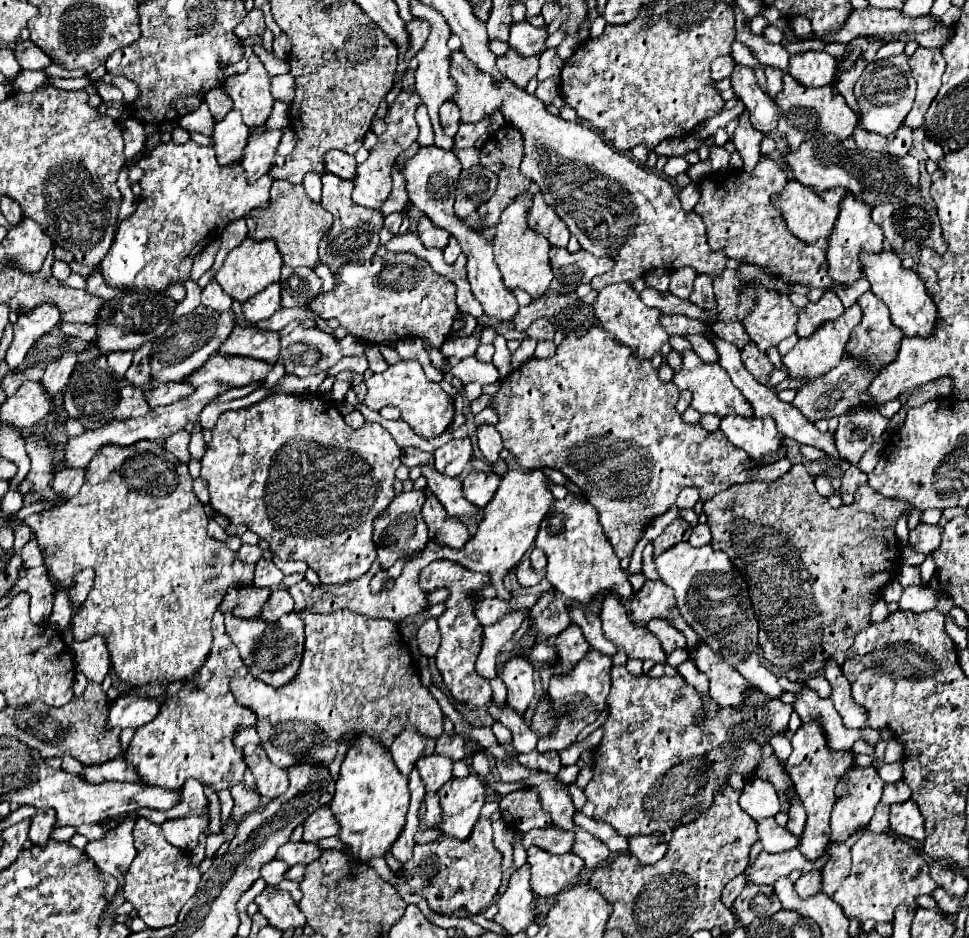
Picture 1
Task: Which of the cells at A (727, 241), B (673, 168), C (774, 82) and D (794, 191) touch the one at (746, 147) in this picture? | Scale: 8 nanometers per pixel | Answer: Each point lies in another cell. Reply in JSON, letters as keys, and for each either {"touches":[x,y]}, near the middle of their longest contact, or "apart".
{"A":{"touches":[754,166]},"B":"apart","C":"apart","D":"apart"}

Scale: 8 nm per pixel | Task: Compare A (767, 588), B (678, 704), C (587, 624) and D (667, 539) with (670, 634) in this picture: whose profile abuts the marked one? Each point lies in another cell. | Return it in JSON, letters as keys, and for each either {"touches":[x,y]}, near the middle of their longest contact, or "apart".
{"A":"apart","B":"apart","C":"apart","D":"apart"}

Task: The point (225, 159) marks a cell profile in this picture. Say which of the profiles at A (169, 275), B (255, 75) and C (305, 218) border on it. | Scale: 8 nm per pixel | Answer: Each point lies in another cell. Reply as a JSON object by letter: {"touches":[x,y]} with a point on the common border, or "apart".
{"A":{"touches":[219,163]},"B":{"touches":[241,117]},"C":"apart"}

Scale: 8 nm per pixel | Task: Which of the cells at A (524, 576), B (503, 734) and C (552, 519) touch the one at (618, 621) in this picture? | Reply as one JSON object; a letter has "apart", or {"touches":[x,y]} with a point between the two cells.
{"A":"apart","B":"apart","C":{"touches":[616,595]}}

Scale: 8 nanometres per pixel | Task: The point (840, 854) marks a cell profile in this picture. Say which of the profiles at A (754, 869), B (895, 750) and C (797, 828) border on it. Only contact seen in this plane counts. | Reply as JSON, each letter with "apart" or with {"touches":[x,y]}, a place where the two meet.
{"A":{"touches":[827,861]},"B":"apart","C":"apart"}

